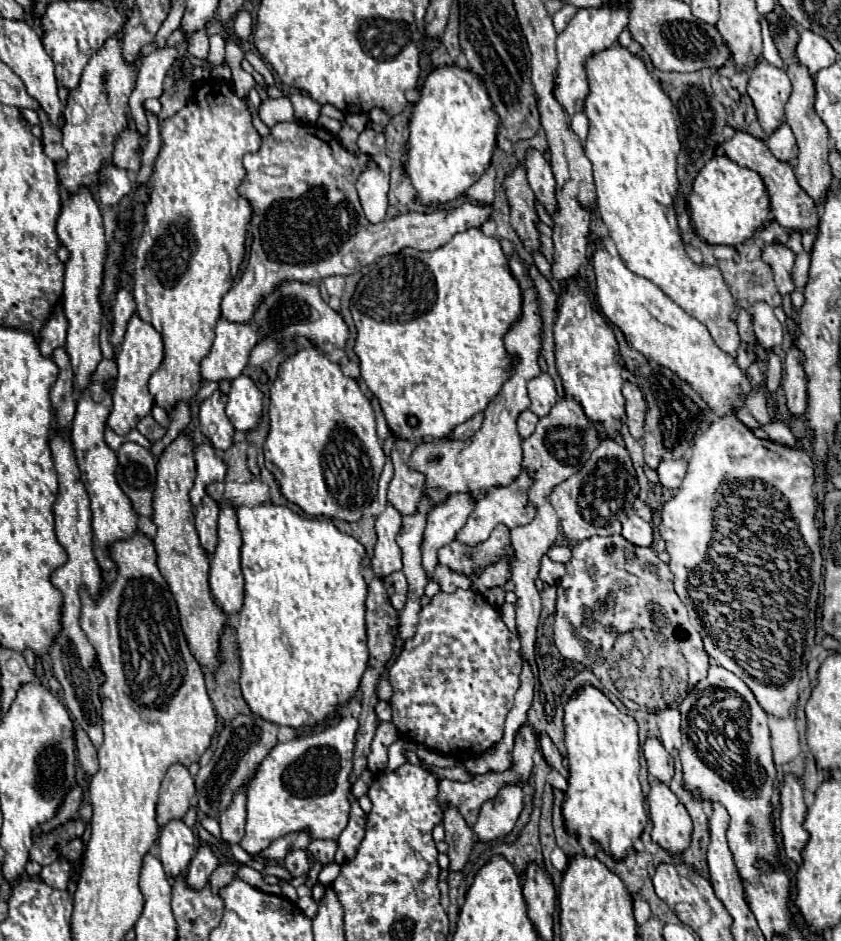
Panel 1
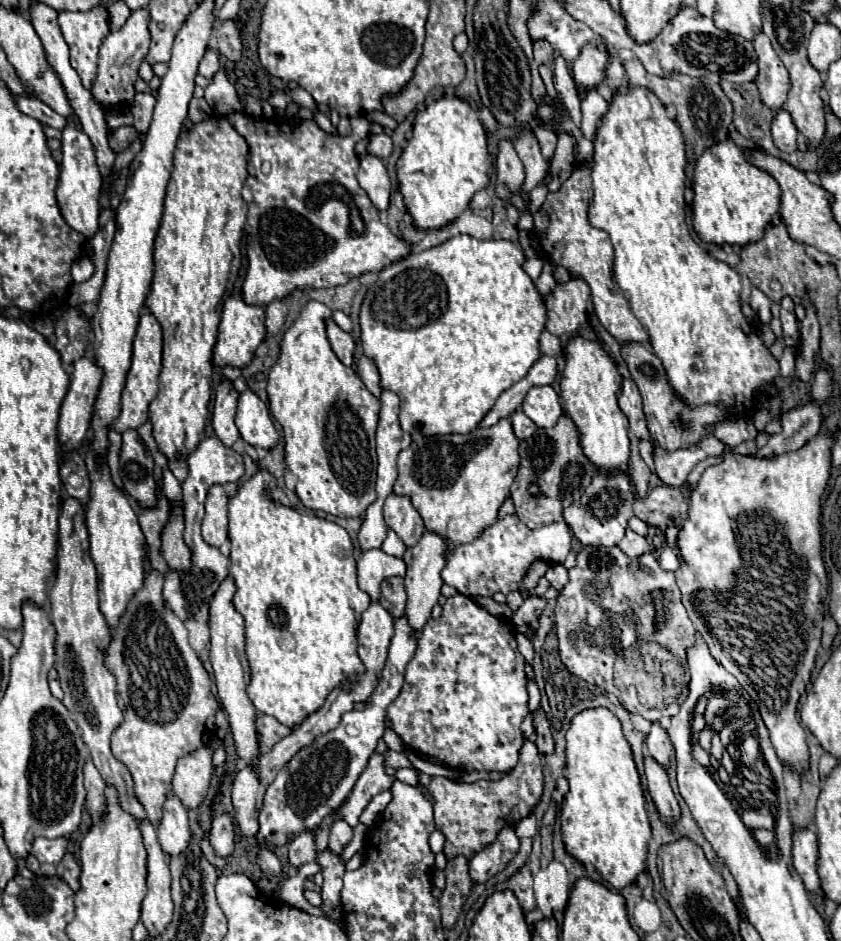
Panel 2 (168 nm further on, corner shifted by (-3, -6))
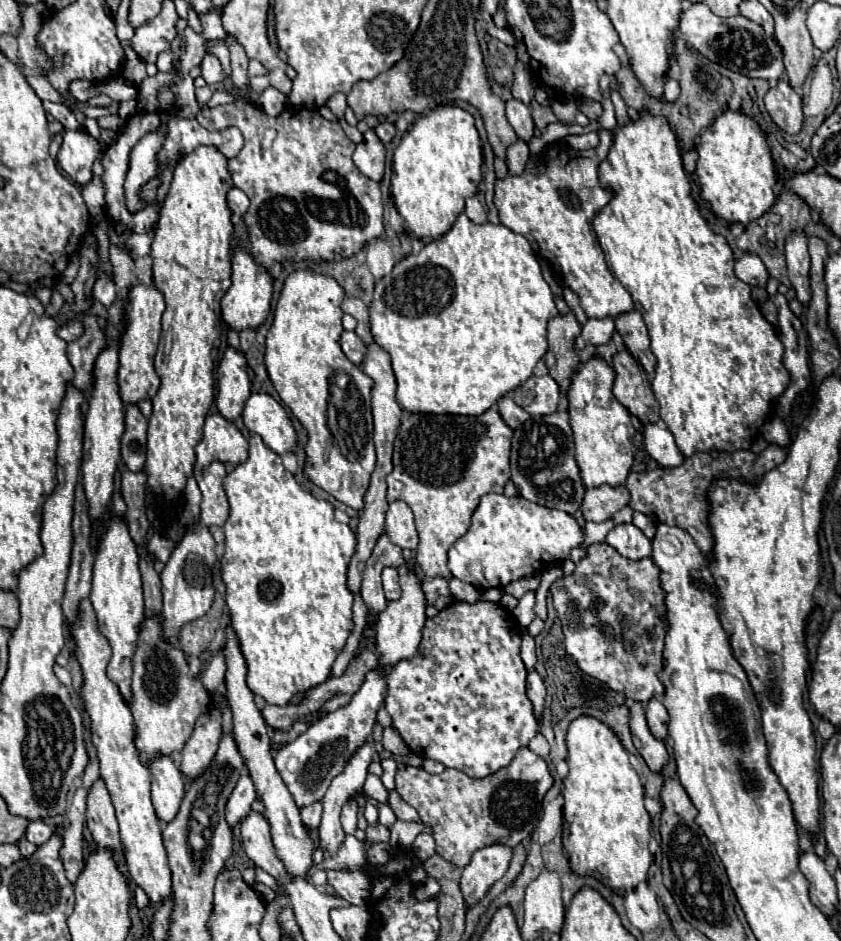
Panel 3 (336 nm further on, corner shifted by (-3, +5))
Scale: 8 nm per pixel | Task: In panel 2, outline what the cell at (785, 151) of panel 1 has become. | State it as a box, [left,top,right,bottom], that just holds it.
[771,110,797,152]

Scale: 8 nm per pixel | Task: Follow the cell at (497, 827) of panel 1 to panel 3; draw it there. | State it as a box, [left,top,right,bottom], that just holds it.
[459,845,511,909]

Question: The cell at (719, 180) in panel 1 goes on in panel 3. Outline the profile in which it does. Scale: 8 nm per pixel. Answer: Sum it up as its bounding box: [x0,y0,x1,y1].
[697,111,775,223]

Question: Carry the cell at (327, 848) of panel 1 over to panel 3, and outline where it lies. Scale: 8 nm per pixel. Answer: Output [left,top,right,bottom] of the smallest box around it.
[340,799,359,833]

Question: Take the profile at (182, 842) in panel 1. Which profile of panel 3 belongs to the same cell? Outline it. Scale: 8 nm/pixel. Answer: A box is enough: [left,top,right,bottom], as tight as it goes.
[149,755,185,821]

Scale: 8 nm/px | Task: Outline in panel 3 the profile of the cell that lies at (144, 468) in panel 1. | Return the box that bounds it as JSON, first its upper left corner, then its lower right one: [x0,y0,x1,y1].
[121,405,147,471]

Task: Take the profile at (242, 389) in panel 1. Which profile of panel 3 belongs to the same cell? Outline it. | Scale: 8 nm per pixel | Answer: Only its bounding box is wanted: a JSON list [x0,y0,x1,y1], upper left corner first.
[243,393,297,455]

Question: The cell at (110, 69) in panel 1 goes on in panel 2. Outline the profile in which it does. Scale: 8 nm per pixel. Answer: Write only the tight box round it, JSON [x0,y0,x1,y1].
[91,10,149,112]

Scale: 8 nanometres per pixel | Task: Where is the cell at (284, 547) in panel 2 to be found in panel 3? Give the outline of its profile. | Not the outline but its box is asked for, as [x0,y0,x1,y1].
[221,435,357,705]

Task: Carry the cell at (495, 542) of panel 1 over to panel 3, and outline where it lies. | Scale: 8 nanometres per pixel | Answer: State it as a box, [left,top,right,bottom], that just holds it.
[449,493,583,591]

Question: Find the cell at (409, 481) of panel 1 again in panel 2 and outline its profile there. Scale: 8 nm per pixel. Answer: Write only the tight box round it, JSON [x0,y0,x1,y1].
[385,494,425,546]

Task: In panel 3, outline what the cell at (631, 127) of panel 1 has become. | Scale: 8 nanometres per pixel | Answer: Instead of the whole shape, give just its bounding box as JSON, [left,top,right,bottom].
[593,113,789,457]

